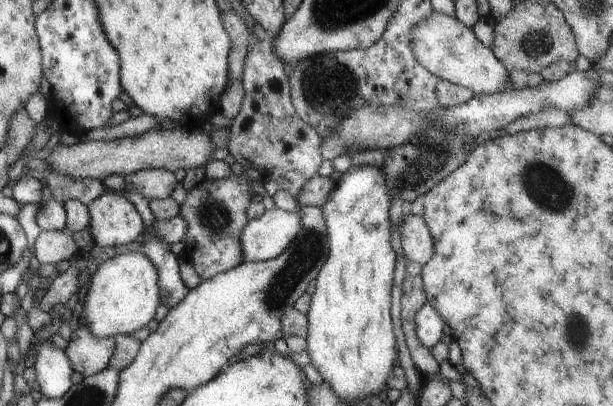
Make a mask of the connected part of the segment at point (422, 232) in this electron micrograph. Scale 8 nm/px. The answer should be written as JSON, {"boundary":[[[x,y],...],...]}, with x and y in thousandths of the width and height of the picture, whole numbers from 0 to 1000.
{"boundary":[[[666,522],[654,539],[656,618],[666,645],[679,643],[685,653],[698,648],[710,621],[708,591],[692,537]]]}

